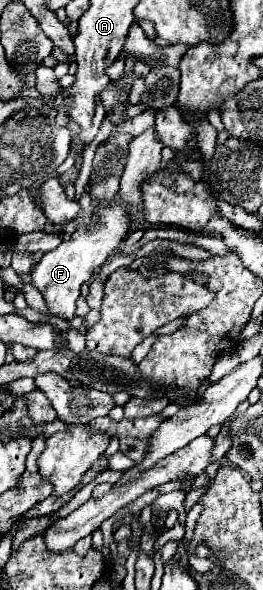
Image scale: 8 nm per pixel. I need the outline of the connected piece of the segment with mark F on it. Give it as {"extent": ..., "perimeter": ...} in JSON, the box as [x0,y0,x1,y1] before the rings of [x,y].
{"extent":[32,202,132,318],"perimeter":[[[108,202],[108,206],[100,204],[92,212],[92,220],[90,220],[88,228],[80,226],[70,236],[70,240],[62,242],[56,250],[44,254],[44,258],[32,272],[32,278],[34,278],[32,284],[42,292],[44,300],[50,308],[50,314],[58,314],[60,318],[74,316],[76,298],[80,296],[80,286],[84,284],[84,280],[90,278],[92,270],[98,268],[100,264],[104,264],[108,254],[112,254],[118,248],[118,244],[130,232],[130,226],[132,226],[130,214],[126,212],[126,208],[122,204],[118,204],[118,202]]]}

